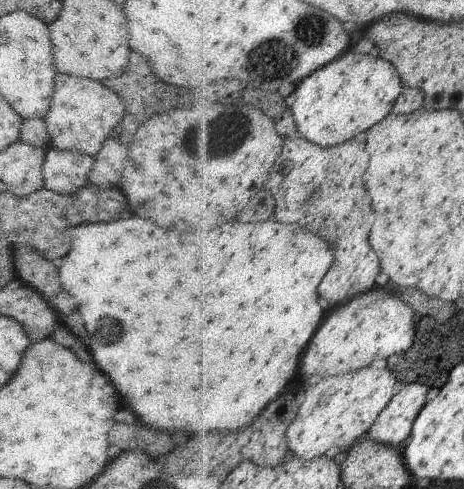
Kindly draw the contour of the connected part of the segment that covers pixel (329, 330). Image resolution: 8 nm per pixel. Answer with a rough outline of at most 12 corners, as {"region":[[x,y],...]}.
{"region":[[388,290],[335,306],[306,349],[309,380],[408,352],[416,312]]}

